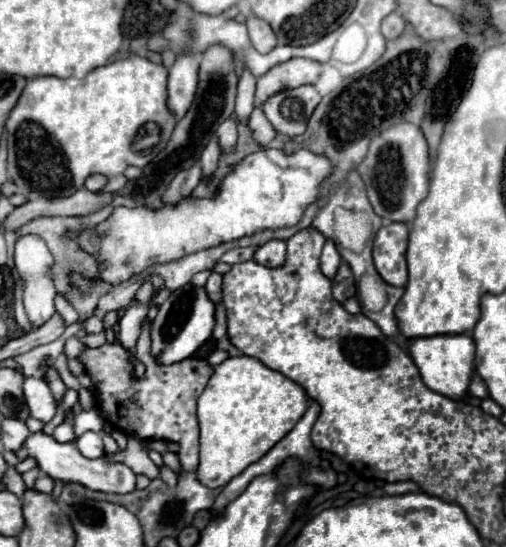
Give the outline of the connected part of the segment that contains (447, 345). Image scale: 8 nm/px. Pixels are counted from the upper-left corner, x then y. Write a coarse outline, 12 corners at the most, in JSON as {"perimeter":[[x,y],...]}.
{"perimeter":[[410,338],[424,384],[448,398],[468,392],[474,340]]}

